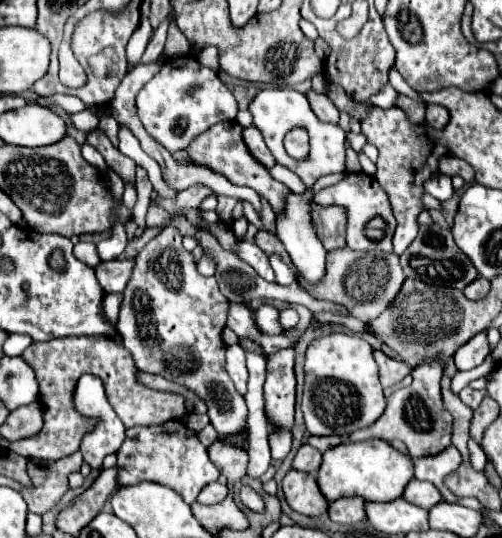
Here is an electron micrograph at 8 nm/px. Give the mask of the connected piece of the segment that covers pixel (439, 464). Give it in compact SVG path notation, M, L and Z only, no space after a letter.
M452 445L452 447L448 447L446 451L442 451L442 455L434 455L434 457L430 457L430 459L416 459L416 461L414 461L414 471L416 471L416 477L418 477L420 481L430 481L430 483L434 483L434 485L442 491L442 495L444 495L444 499L446 499L448 503L466 505L466 507L470 507L470 509L480 511L482 507L480 507L478 499L474 499L474 497L458 497L458 495L454 495L454 493L444 485L444 477L446 477L448 473L452 473L454 469L458 469L460 463L462 463L462 457L460 457L458 449Z

